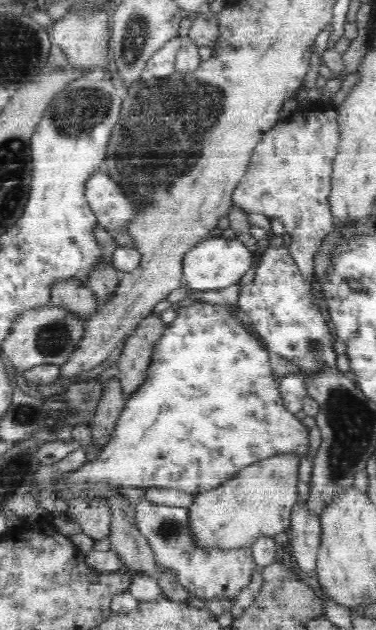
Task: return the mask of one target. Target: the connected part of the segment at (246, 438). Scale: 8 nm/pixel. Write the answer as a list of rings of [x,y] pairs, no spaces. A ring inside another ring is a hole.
[[[194,303],[188,308],[181,307],[177,311],[177,317],[168,325],[163,337],[160,339],[152,354],[152,364],[149,365],[146,381],[132,393],[126,402],[124,410],[121,412],[116,422],[110,441],[100,450],[98,454],[92,454],[89,461],[75,472],[67,472],[57,480],[55,486],[51,486],[53,491],[61,491],[67,487],[83,484],[97,483],[113,486],[130,487],[159,487],[177,489],[179,491],[198,495],[220,485],[222,482],[233,478],[237,471],[243,470],[246,466],[269,458],[270,455],[278,455],[285,452],[299,452],[300,455],[307,453],[309,449],[309,428],[302,421],[286,410],[279,396],[280,390],[275,384],[275,375],[270,365],[268,350],[251,336],[251,331],[247,331],[247,326],[243,319],[239,319],[239,306],[218,306],[208,303]]]

